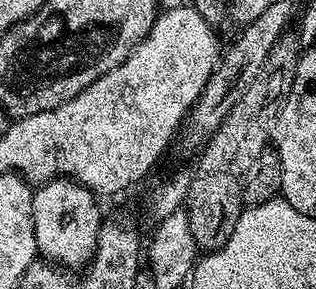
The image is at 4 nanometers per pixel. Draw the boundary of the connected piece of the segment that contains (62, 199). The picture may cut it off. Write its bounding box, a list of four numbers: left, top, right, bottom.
[32,177,102,271]

